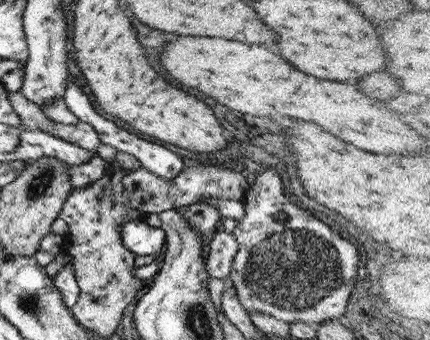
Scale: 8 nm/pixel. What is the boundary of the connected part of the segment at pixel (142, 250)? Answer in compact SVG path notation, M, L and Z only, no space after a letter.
M142 218L126 221L121 226L120 236L125 249L132 251L135 256L151 254L160 256L165 250L164 231L160 227L151 227L148 223L145 223Z

